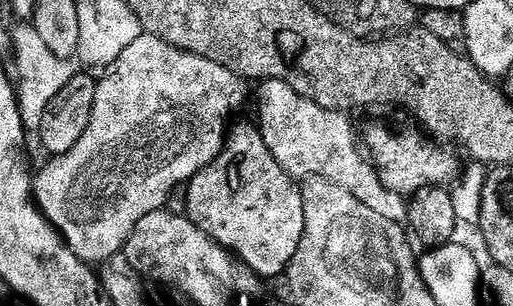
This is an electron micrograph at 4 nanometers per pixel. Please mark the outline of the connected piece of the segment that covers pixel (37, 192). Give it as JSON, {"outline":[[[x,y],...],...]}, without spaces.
{"outline":[[[143,33],[137,37],[133,45],[127,49],[113,63],[102,72],[102,77],[96,85],[96,97],[93,100],[92,116],[89,117],[88,128],[81,134],[80,140],[73,149],[64,155],[48,158],[48,163],[40,171],[33,175],[33,200],[35,206],[42,212],[48,223],[62,236],[64,243],[77,258],[82,259],[88,265],[106,264],[106,259],[111,259],[120,254],[126,242],[130,238],[134,227],[143,217],[149,215],[153,205],[163,205],[167,198],[174,193],[175,187],[182,188],[190,183],[191,179],[199,171],[205,170],[210,163],[223,152],[225,140],[229,134],[228,124],[223,124],[243,102],[247,99],[248,84],[240,79],[229,69],[217,65],[213,61],[205,61],[205,57],[197,57],[193,53],[185,53],[157,37]]]}

